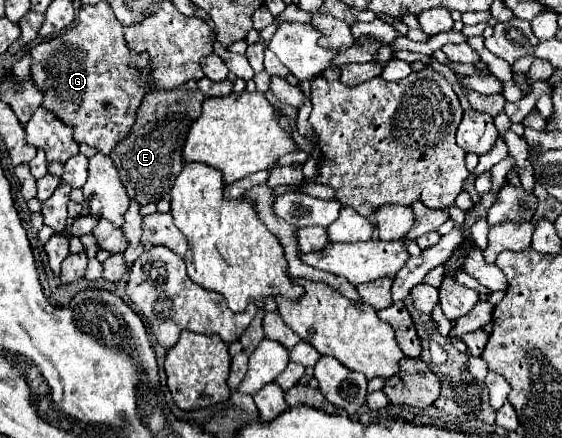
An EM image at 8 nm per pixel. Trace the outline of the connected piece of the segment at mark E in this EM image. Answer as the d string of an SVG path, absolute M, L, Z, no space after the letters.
M192 79L174 91L152 91L144 97L132 133L112 149L110 159L114 161L122 185L128 191L128 197L146 205L150 201L160 201L168 195L174 185L174 179L182 171L182 147L186 143L186 135L190 125L198 119L204 103L202 91L198 91L198 83Z

